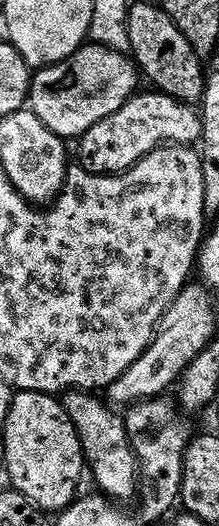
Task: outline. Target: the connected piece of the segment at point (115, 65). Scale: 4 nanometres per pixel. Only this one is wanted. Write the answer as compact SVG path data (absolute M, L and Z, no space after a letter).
M86 43L67 60L38 68L32 74L27 105L57 137L80 139L95 123L107 119L133 98L139 89L137 77L136 64L124 52Z

